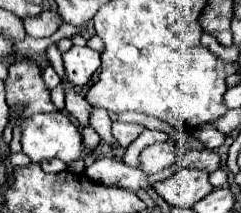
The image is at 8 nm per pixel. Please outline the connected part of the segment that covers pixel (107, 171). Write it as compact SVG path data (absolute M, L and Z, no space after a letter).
M100 158L84 172L92 182L106 184L106 186L120 186L126 190L138 190L146 186L146 174L130 168L114 158Z

